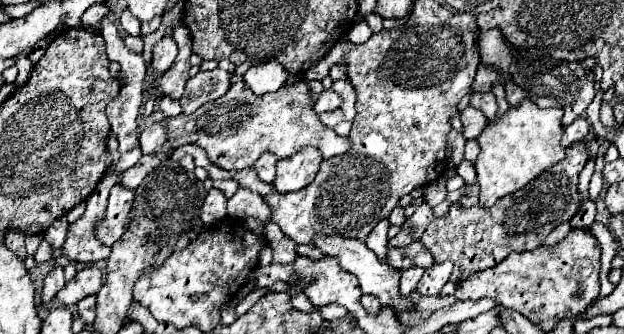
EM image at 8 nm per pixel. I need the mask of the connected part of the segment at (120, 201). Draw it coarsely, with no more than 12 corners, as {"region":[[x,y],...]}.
{"region":[[115,184],[97,238],[111,246],[121,238],[133,190]]}

